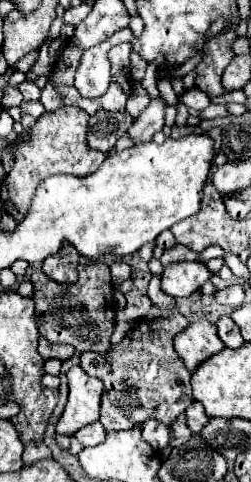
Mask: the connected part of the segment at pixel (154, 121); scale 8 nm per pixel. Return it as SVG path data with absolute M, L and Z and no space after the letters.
M159 97L159 99L151 99L149 107L133 121L133 125L129 127L127 135L131 137L133 145L143 145L147 141L153 139L153 135L157 131L163 129L163 115L165 115L165 99Z

